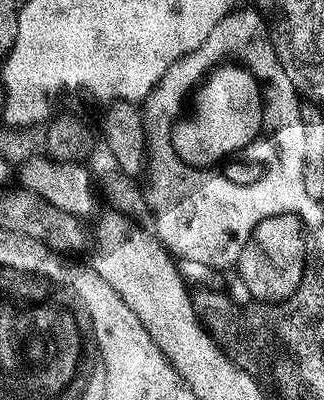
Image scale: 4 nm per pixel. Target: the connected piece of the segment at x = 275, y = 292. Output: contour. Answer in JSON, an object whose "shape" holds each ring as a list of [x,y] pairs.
{"shape":[[[295,213],[273,215],[261,223],[249,235],[237,262],[239,277],[247,288],[247,293],[259,303],[282,303],[295,294],[303,278],[303,268],[307,262],[308,238],[303,238],[305,226],[303,218]]]}

